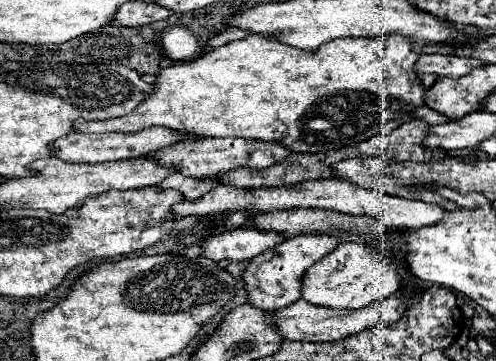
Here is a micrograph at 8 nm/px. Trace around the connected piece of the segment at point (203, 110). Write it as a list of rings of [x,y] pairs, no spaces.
[[[247,35],[245,39],[239,41],[229,41],[193,61],[179,61],[171,67],[165,67],[155,83],[153,83],[153,93],[145,95],[145,99],[141,101],[141,105],[137,105],[129,115],[117,117],[117,119],[107,119],[107,121],[91,121],[91,123],[77,123],[77,127],[73,127],[73,131],[77,133],[137,133],[149,127],[167,127],[185,135],[197,135],[197,137],[241,137],[241,139],[257,139],[257,141],[269,141],[269,143],[281,143],[285,149],[293,151],[293,153],[327,153],[331,149],[341,149],[347,145],[357,145],[365,139],[371,139],[375,135],[387,135],[393,129],[397,129],[399,125],[407,123],[409,119],[413,119],[413,111],[423,103],[423,95],[425,91],[433,85],[433,81],[437,79],[435,75],[423,75],[417,77],[413,71],[413,65],[417,61],[417,53],[411,49],[411,41],[403,35],[387,35],[387,37],[377,37],[377,39],[335,39],[333,43],[325,43],[321,49],[317,51],[301,51],[297,47],[289,47],[285,43],[279,43],[275,39],[267,39],[267,37],[259,37],[259,35]]]

